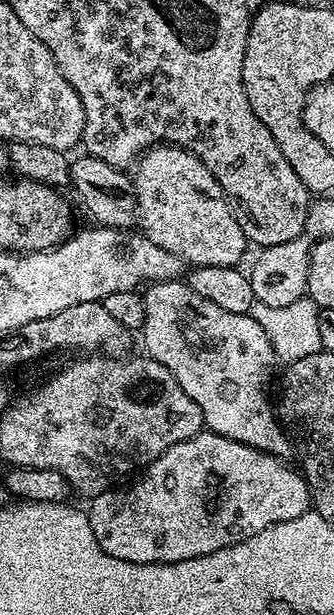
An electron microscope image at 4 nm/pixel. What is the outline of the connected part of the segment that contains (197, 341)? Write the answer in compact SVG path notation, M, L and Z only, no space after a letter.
M181 280L154 282L144 291L145 317L143 334L148 357L163 364L173 373L175 380L191 396L191 400L201 410L204 425L214 434L221 434L241 442L245 446L253 446L263 454L285 456L291 450L291 442L281 429L282 423L278 415L269 407L269 398L265 389L269 386L269 377L273 374L275 355L273 345L263 332L263 328L249 314L223 312L219 304L211 304L211 300L203 300L190 290Z

